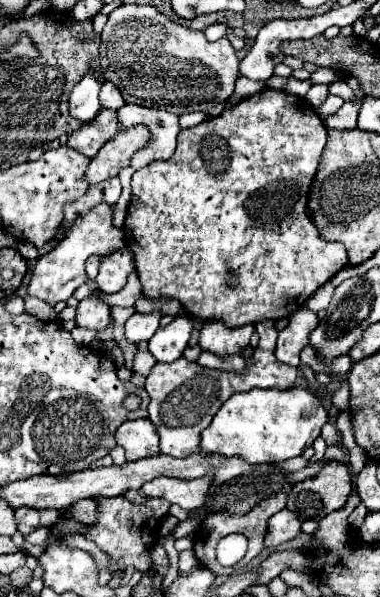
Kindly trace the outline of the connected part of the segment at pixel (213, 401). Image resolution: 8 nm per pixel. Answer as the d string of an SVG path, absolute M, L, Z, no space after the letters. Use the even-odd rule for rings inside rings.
M261 323L255 325L259 333L259 345L253 351L253 357L247 359L247 367L243 373L235 371L221 371L221 369L207 369L195 361L187 361L179 357L171 363L155 363L151 373L145 379L145 389L151 397L149 403L149 419L155 423L157 433L161 435L161 453L171 457L185 457L199 451L201 431L209 427L213 415L219 411L221 403L235 393L249 391L253 387L275 387L275 389L291 389L297 377L297 367L289 367L285 363L277 363L273 355L273 347L277 343L277 329L275 323Z

